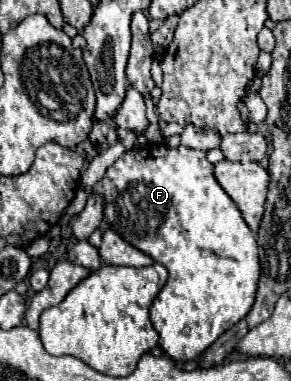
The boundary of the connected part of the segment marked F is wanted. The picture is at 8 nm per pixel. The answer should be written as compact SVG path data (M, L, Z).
M166 145L130 149L106 169L104 177L92 187L92 193L104 197L104 219L110 227L132 247L164 265L170 273L168 283L150 307L150 319L166 355L174 361L192 361L224 331L246 317L254 305L260 279L258 245L234 201L216 181L214 165L206 159L206 151L188 149L184 145L176 149Z

